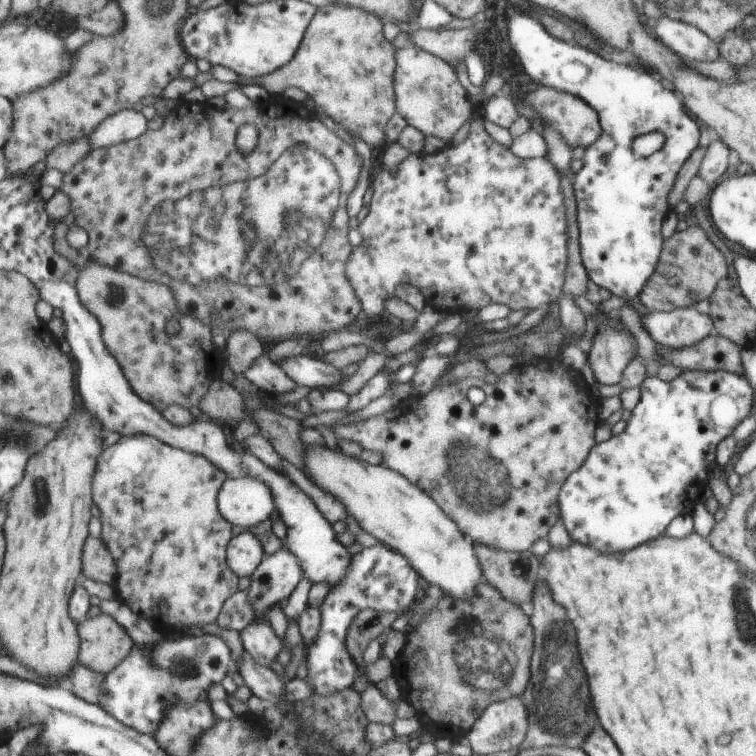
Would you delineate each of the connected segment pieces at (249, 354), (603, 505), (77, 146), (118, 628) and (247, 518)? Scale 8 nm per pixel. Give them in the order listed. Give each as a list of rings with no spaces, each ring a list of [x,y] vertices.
[[[244,329],[230,330],[225,350],[228,353],[225,364],[235,375],[241,375],[263,352],[255,335]]]
[[[726,371],[681,373],[669,382],[647,375],[639,388],[639,402],[630,412],[626,428],[593,448],[585,468],[577,468],[560,490],[563,527],[571,540],[602,553],[631,551],[664,534],[677,515],[688,513],[702,497],[715,465],[715,446],[745,419],[751,406],[751,386],[741,373]]]
[[[89,137],[61,144],[47,156],[47,159],[45,160],[46,169],[57,169],[57,171],[60,171],[62,174],[69,173],[94,149]]]
[[[101,614],[99,616],[89,618],[79,625],[80,629],[80,655],[78,662],[82,665],[91,667],[93,672],[108,675],[121,664],[125,658],[131,654],[135,647],[132,636],[113,616]]]
[[[256,477],[224,480],[216,496],[220,515],[239,530],[248,530],[269,519],[273,512],[272,491]]]

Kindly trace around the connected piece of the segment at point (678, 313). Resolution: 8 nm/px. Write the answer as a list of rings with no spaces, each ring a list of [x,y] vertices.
[[[693,306],[675,308],[666,312],[650,311],[649,314],[641,316],[641,322],[645,332],[655,343],[671,349],[691,347],[714,332],[711,318],[697,312]]]

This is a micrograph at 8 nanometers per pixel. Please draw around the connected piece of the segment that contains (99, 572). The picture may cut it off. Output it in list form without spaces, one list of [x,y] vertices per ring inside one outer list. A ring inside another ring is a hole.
[[[89,537],[84,548],[84,578],[115,585],[117,563],[103,540]]]

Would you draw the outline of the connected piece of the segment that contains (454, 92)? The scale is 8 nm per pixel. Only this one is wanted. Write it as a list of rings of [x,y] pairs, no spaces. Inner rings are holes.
[[[409,44],[397,50],[396,62],[397,113],[406,125],[414,127],[424,136],[438,137],[450,144],[453,134],[471,120],[474,102],[461,87],[455,70],[439,58]]]

